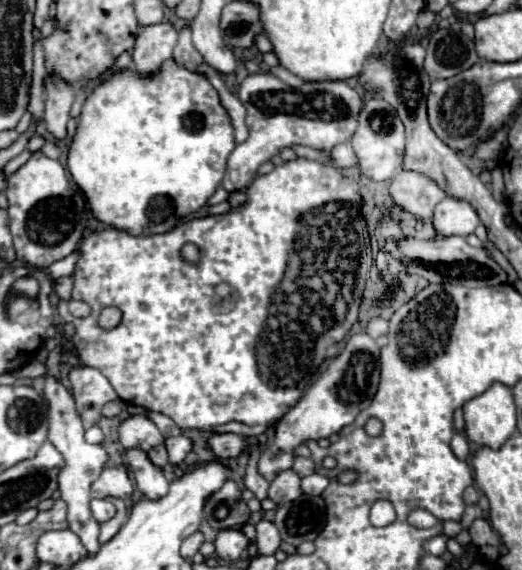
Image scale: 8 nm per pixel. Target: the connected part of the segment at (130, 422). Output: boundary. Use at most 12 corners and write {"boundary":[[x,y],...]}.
{"boundary":[[129,416],[119,426],[125,448],[151,450],[163,434],[149,416]]}

